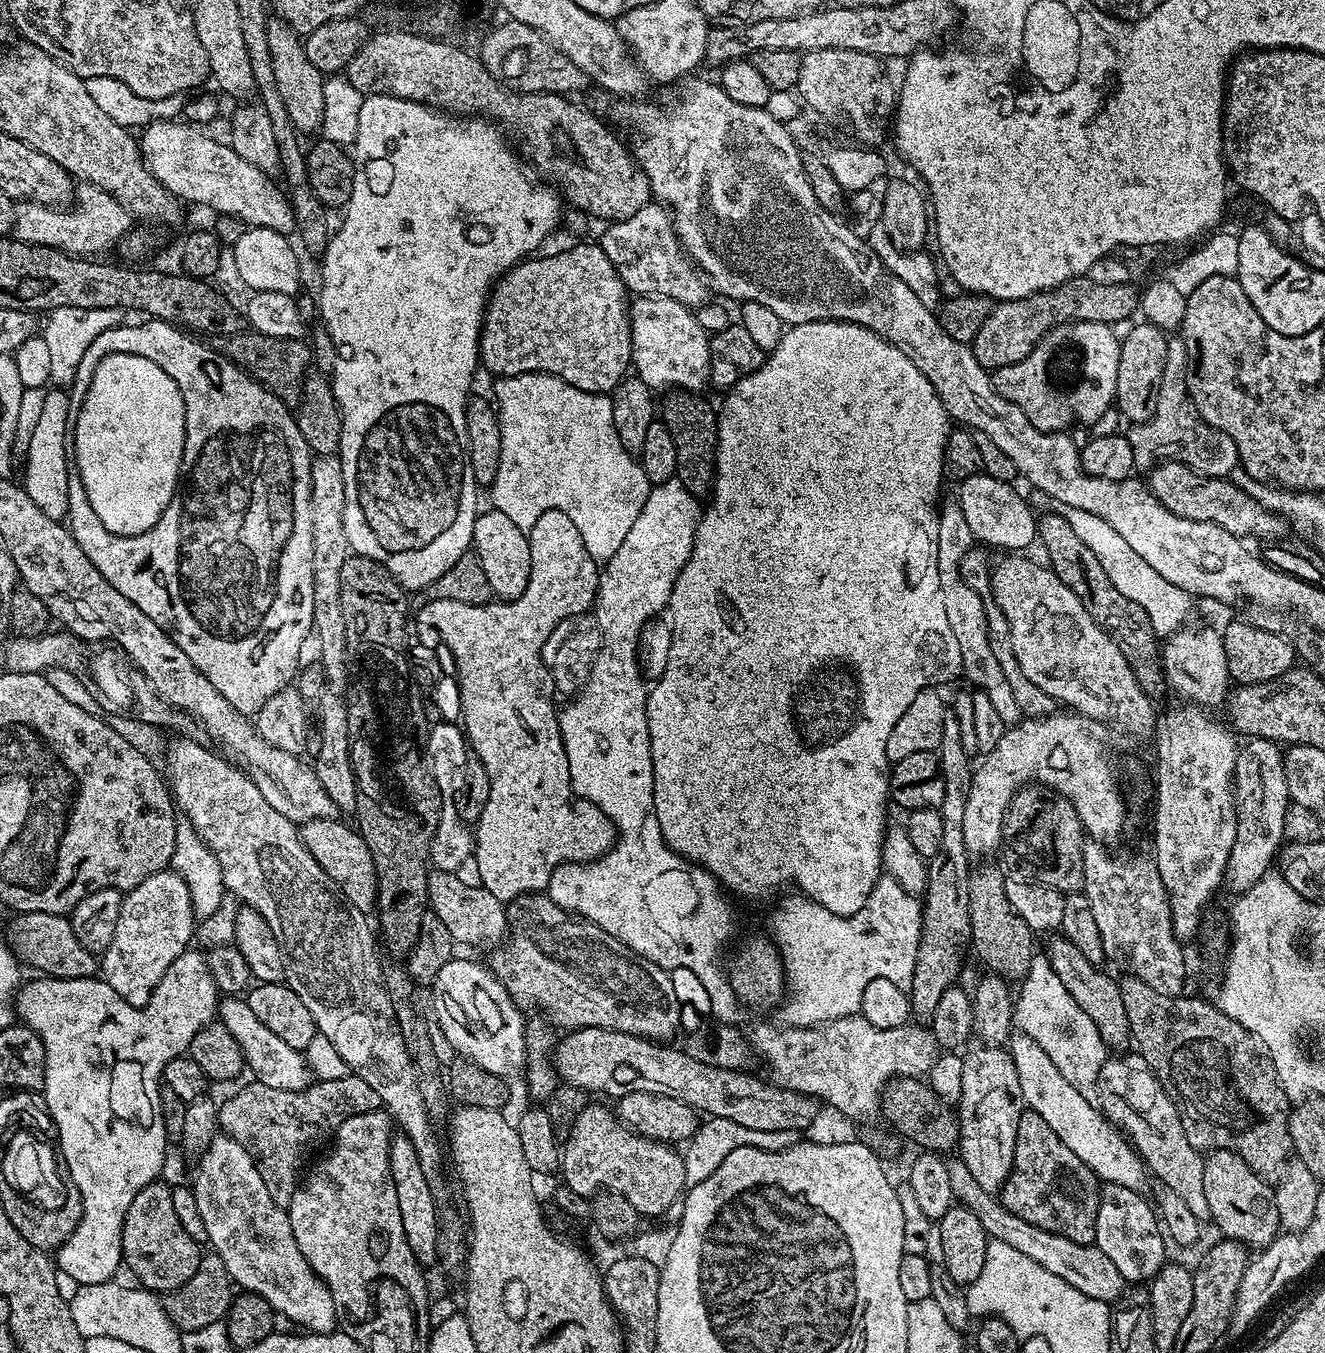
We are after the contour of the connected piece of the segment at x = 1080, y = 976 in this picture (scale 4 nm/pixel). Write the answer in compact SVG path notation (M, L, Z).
M1063 934L1053 935L1052 938L1053 940L1049 942L1048 949L1046 949L1046 955L1054 974L1058 974L1058 982L1062 982L1062 986L1066 986L1070 998L1074 998L1074 1002L1078 1002L1080 1009L1086 1014L1090 1014L1090 1022L1094 1022L1094 1026L1098 1026L1098 1034L1105 1046L1109 1049L1116 1048L1112 1050L1123 1049L1120 1047L1124 1043L1126 1045L1129 1043L1130 1033L1126 1006L1122 1006L1119 983L1115 979L1112 981L1103 972L1105 970L1103 967L1089 962L1086 956L1078 950L1078 946L1074 946L1074 942L1067 940Z

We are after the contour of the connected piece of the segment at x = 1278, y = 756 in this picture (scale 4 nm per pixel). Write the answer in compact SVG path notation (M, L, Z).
M1252 738L1248 744L1236 753L1236 772L1234 775L1234 805L1236 807L1236 837L1230 850L1228 868L1226 871L1226 884L1233 888L1233 893L1243 894L1255 884L1261 883L1268 872L1268 867L1273 867L1277 859L1279 848L1282 844L1280 838L1284 834L1284 819L1288 816L1290 801L1286 774L1284 773L1284 755L1281 747L1271 740Z

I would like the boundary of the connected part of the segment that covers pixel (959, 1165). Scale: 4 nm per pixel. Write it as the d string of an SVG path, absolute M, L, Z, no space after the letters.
M958 1158L947 1161L950 1172L950 1186L952 1187L953 1197L963 1207L975 1212L978 1222L982 1222L984 1233L998 1242L1007 1242L1014 1250L1019 1250L1028 1258L1033 1258L1034 1262L1052 1274L1057 1274L1063 1281L1070 1283L1076 1290L1081 1290L1090 1298L1098 1298L1099 1301L1110 1304L1116 1299L1126 1287L1126 1281L1118 1272L1118 1268L1111 1261L1107 1254L1095 1244L1075 1243L1072 1239L1064 1235L1054 1234L1052 1231L1042 1230L1025 1219L1018 1218L1017 1215L1010 1214L995 1195L983 1191L978 1182L974 1182L974 1174L966 1170L966 1162Z

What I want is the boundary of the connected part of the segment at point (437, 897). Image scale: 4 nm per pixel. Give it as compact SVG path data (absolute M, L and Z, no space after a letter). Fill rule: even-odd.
M432 870L428 873L428 906L450 930L457 945L473 944L476 948L492 948L505 943L508 935L508 912L505 905L485 888L466 886L455 872Z

